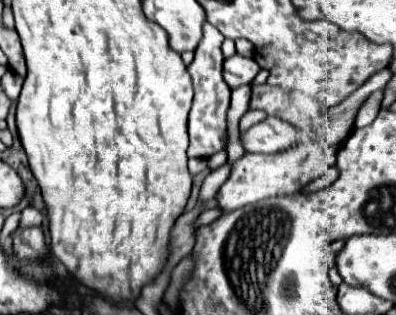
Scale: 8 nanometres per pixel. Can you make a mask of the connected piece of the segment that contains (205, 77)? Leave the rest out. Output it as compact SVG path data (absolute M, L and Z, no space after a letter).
M209 22L203 24L203 40L199 42L195 50L195 60L187 66L191 78L193 78L193 88L195 88L195 98L193 98L193 108L189 112L189 158L209 158L215 152L221 152L225 148L225 136L227 136L227 110L229 110L229 98L231 98L231 88L225 84L221 70L223 70L223 54L221 54L221 42L223 36L215 26Z

